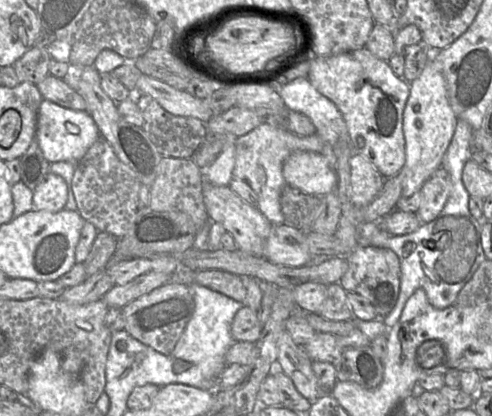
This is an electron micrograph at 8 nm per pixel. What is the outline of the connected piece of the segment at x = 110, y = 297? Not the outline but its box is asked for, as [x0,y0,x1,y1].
[102,272,171,308]

